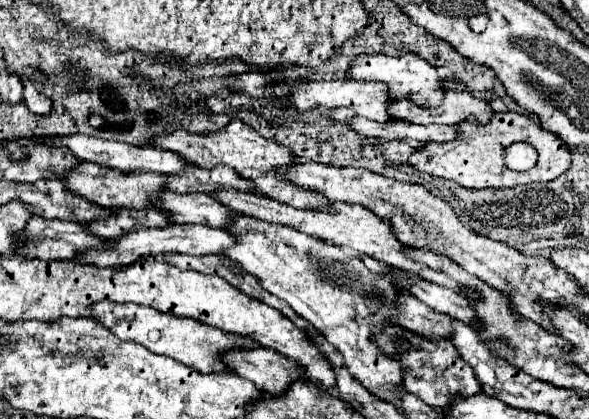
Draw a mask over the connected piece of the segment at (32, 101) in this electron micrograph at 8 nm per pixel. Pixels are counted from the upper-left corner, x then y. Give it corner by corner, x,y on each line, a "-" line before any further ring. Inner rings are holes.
22,77
22,79
24,79
22,83
24,83
24,103
26,103
26,107
30,111
38,113
38,115
48,115
50,109
52,109
52,99
46,97
44,93
40,93
28,77

